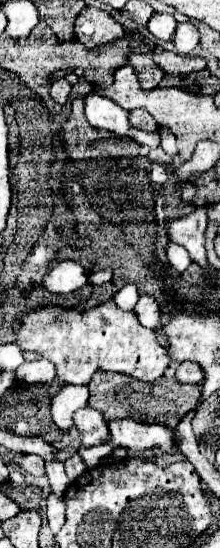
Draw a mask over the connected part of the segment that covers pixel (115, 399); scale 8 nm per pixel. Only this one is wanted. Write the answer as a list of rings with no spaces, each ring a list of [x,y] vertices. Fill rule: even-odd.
[[[98,371],[90,385],[90,407],[100,409],[104,413],[104,419],[136,419],[136,421],[144,421],[144,423],[162,423],[170,429],[178,427],[178,421],[182,421],[182,417],[188,413],[188,409],[194,409],[194,405],[200,405],[200,387],[198,385],[188,385],[188,401],[178,401],[178,393],[170,389],[170,395],[166,395],[166,379],[162,377],[156,383],[144,383],[138,381],[134,377],[126,377],[122,373],[104,373]]]

